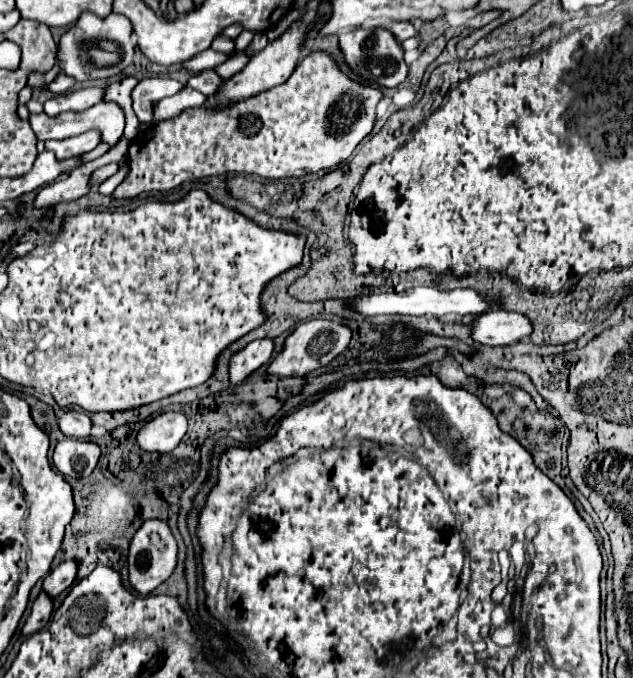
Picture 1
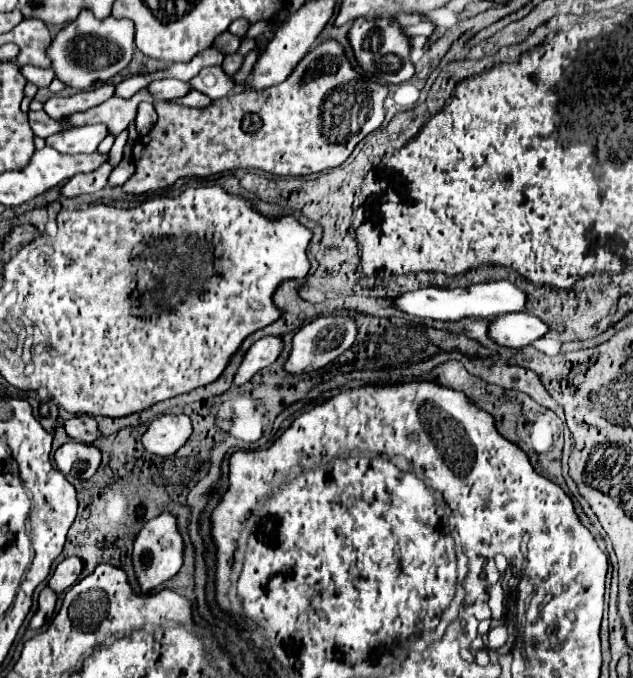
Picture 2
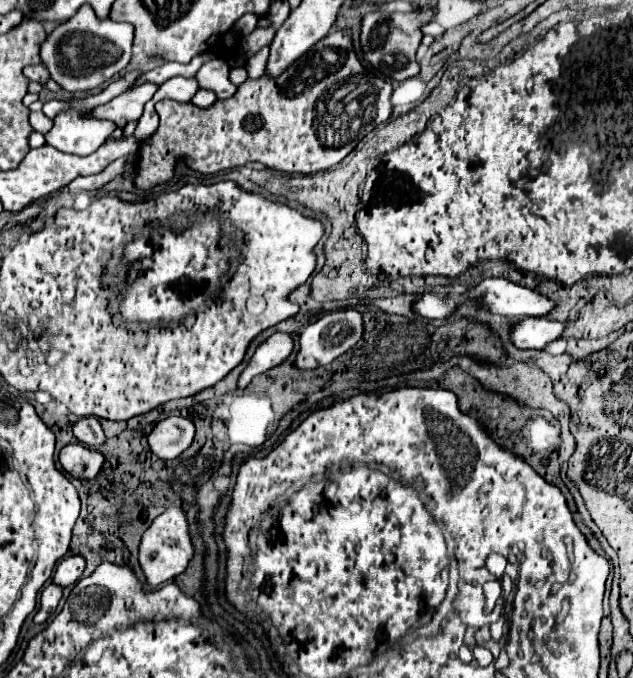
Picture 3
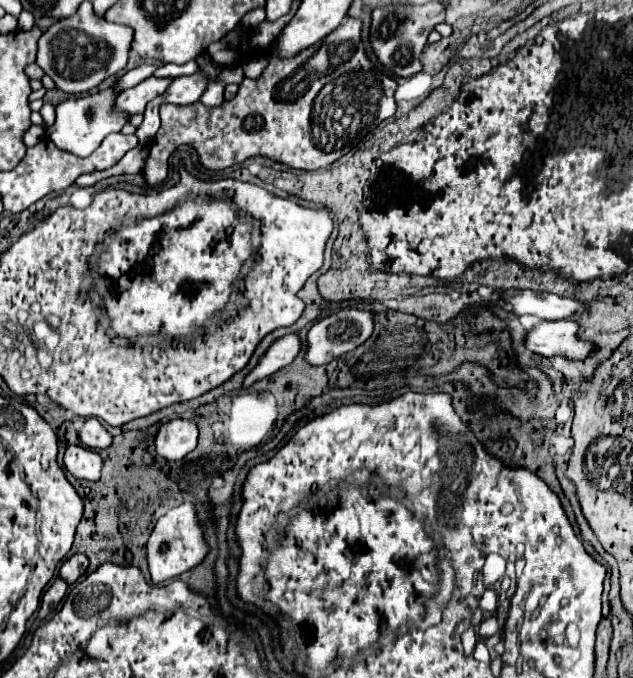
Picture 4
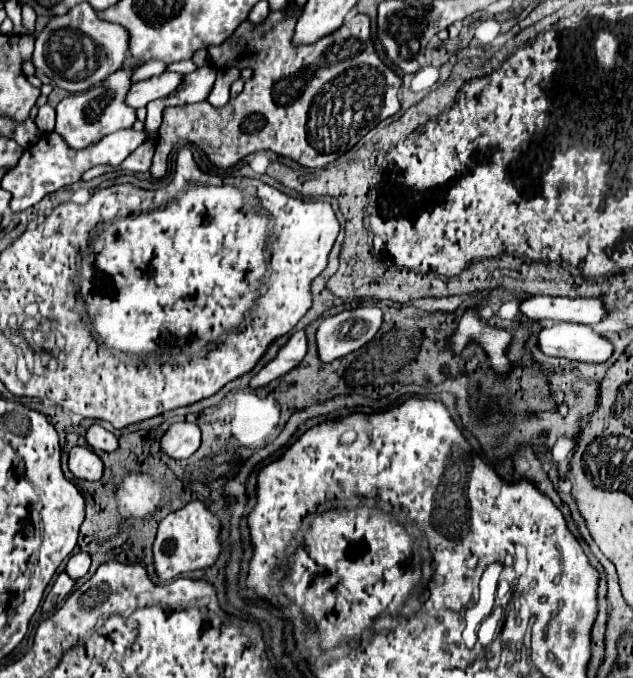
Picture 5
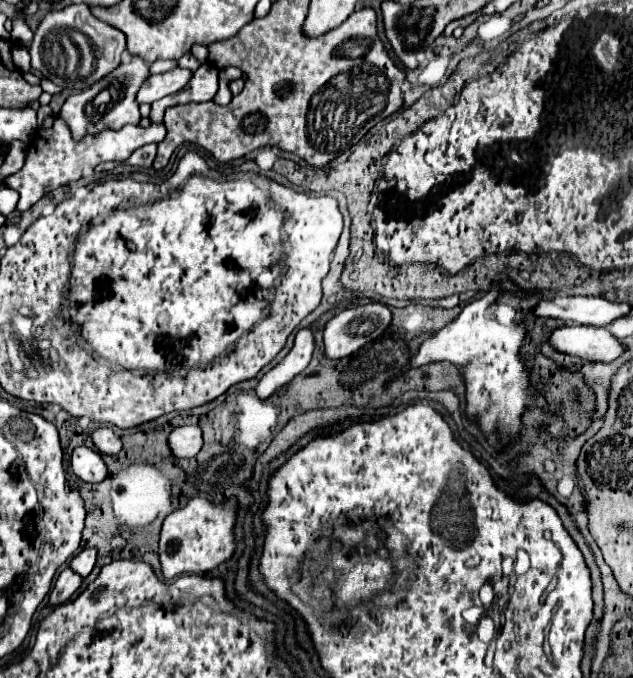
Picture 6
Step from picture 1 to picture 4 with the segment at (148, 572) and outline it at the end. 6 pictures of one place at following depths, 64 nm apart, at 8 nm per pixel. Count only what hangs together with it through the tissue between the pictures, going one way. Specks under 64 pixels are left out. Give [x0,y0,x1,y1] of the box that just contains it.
[146,502,208,584]

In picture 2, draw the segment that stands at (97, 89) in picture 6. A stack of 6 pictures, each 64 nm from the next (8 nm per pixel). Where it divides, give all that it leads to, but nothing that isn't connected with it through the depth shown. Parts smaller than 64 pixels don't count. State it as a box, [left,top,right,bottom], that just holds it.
[46,124,108,154]

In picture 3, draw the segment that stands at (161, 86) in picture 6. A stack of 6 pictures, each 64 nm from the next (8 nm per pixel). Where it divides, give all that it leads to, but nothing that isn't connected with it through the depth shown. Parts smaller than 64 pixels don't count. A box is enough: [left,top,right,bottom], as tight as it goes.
[90,84,158,128]

